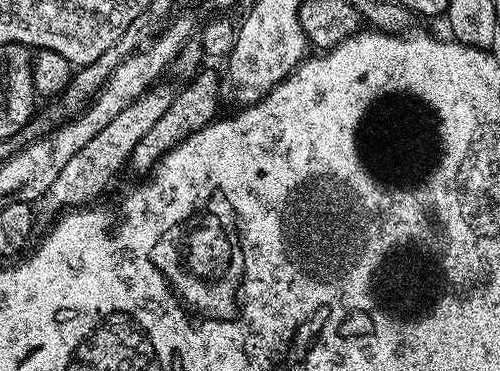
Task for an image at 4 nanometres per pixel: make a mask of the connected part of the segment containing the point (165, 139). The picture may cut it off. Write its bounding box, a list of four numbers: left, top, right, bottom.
[130,69,221,172]

